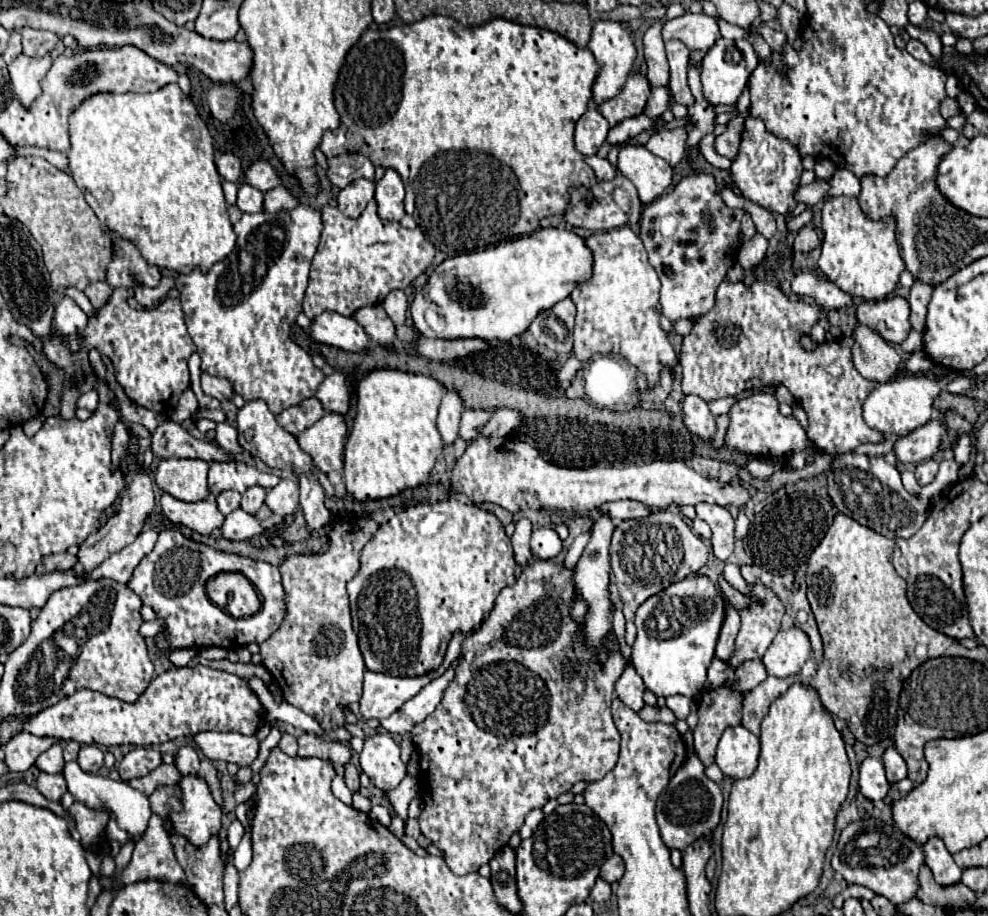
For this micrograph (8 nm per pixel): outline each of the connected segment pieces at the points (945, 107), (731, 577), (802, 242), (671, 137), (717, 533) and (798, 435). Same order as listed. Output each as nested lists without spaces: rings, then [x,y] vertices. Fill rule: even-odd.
[[[946,97],[941,103],[941,115],[945,117],[945,119],[949,119],[949,117],[953,117],[953,115],[957,115],[959,113],[959,103],[957,103],[957,99],[948,99]]]
[[[727,563],[727,565],[723,567],[723,577],[725,577],[725,581],[727,581],[731,587],[735,587],[737,591],[741,591],[743,595],[749,595],[749,597],[753,597],[753,595],[751,595],[751,587],[749,587],[749,583],[747,583],[747,581],[741,577],[739,565]]]
[[[803,227],[803,229],[797,233],[795,243],[793,243],[795,249],[797,249],[797,247],[819,247],[819,245],[821,245],[821,241],[819,241],[817,233],[815,233],[811,227]]]
[[[683,127],[671,131],[655,131],[645,147],[675,167],[685,153],[685,139],[687,133]]]
[[[701,503],[695,505],[695,513],[697,519],[703,519],[711,525],[713,529],[713,553],[717,559],[727,561],[727,557],[733,553],[733,529],[735,529],[735,521],[731,517],[731,513],[725,507],[719,505],[709,505],[709,503]]]
[[[751,393],[743,399],[739,399],[731,411],[731,425],[725,437],[725,443],[731,449],[739,449],[751,455],[763,455],[763,457],[779,457],[787,459],[791,453],[801,451],[809,445],[809,439],[805,431],[801,429],[799,421],[795,417],[783,417],[779,413],[779,401],[773,393]]]

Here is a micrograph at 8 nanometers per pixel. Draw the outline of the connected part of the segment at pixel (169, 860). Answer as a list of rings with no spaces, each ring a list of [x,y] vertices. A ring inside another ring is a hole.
[[[153,815],[151,821],[149,821],[149,827],[143,835],[141,841],[135,843],[135,851],[133,851],[133,857],[131,857],[131,863],[127,865],[127,869],[123,871],[123,877],[119,881],[111,881],[109,877],[101,879],[101,887],[103,889],[111,889],[113,885],[129,885],[129,883],[137,883],[137,881],[145,881],[145,879],[157,879],[157,881],[173,881],[173,883],[181,883],[181,885],[187,885],[187,879],[185,879],[185,873],[181,869],[181,865],[177,863],[175,859],[175,853],[173,853],[173,845],[169,841],[169,835],[165,833],[163,829],[163,819],[159,815]]]

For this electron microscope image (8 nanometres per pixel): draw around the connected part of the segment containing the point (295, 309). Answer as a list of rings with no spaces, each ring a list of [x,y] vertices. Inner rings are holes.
[[[299,205],[293,211],[283,213],[245,213],[235,223],[237,251],[215,263],[205,275],[199,269],[193,269],[187,275],[175,275],[175,289],[179,291],[179,299],[183,303],[187,329],[201,355],[201,373],[229,379],[245,401],[263,399],[275,415],[287,407],[299,405],[303,399],[313,397],[325,379],[323,371],[313,365],[311,355],[289,337],[289,327],[301,313],[309,267],[319,245],[321,229],[321,213],[307,205]],[[297,253],[303,255],[303,261],[297,261]]]

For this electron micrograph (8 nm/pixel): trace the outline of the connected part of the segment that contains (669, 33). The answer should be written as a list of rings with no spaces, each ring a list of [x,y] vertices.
[[[685,13],[683,17],[675,17],[663,23],[663,41],[677,39],[681,41],[687,49],[699,49],[707,51],[719,37],[719,27],[717,21],[705,13],[695,15],[695,13]]]

